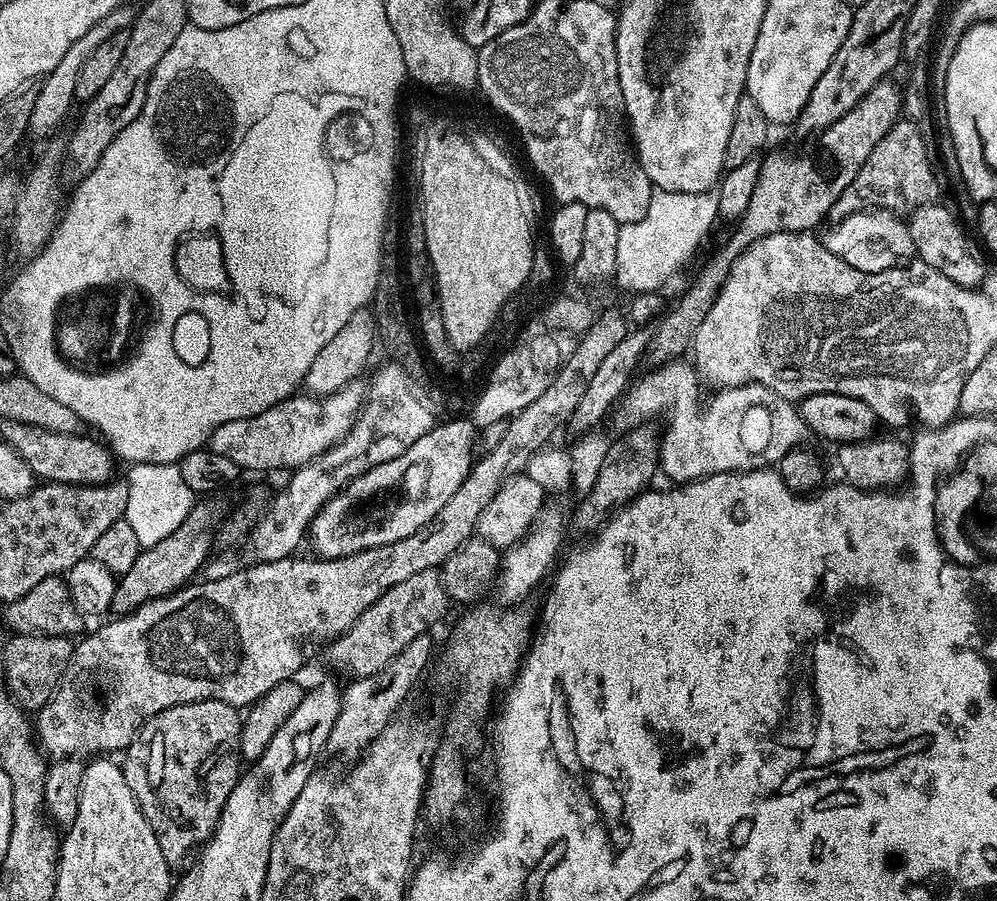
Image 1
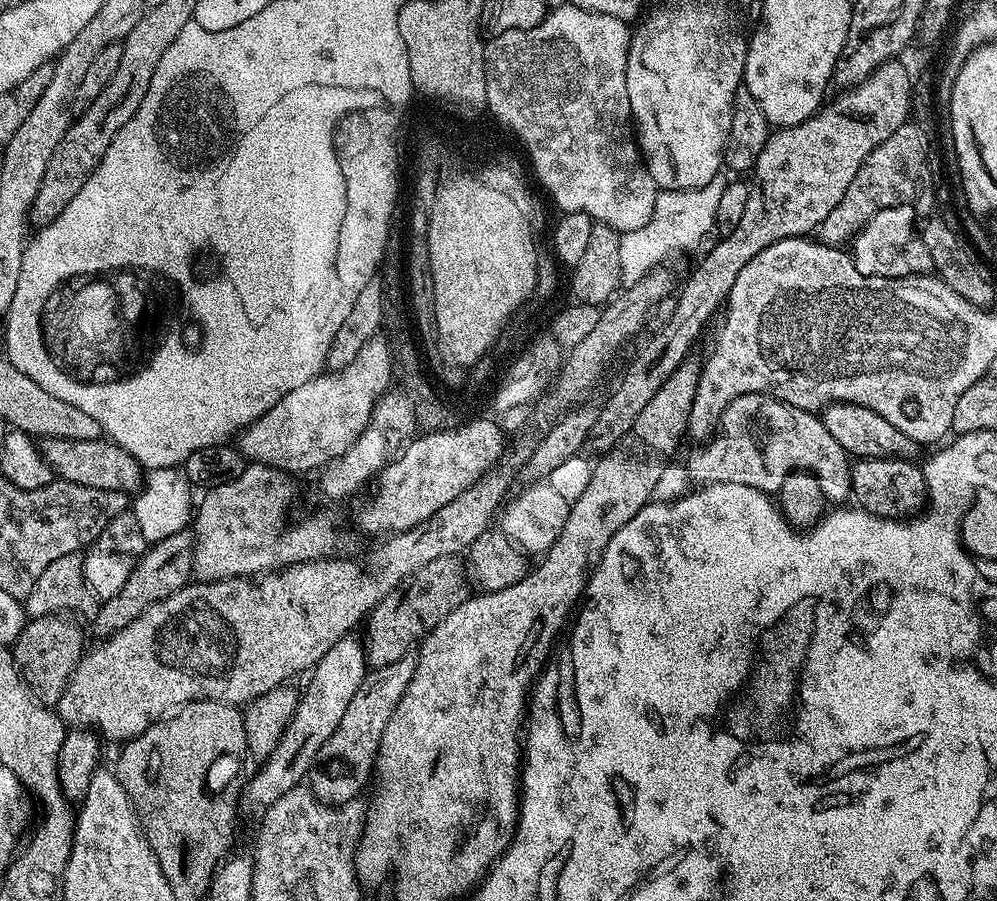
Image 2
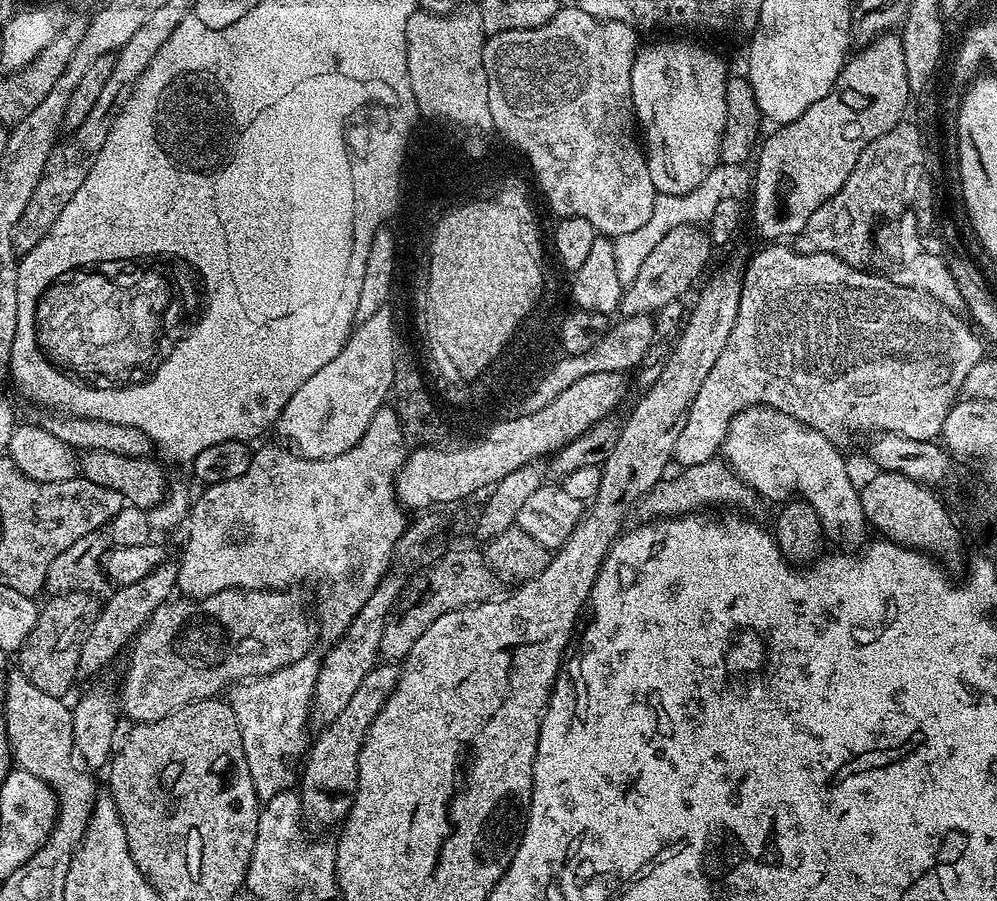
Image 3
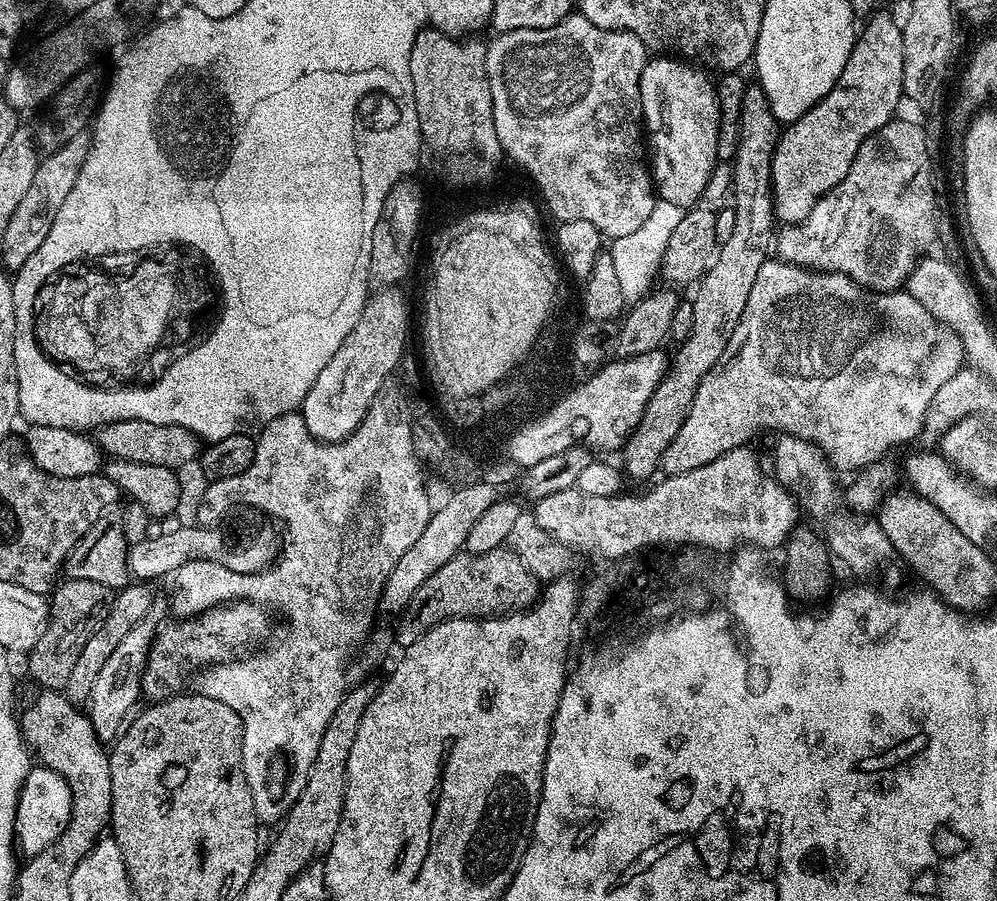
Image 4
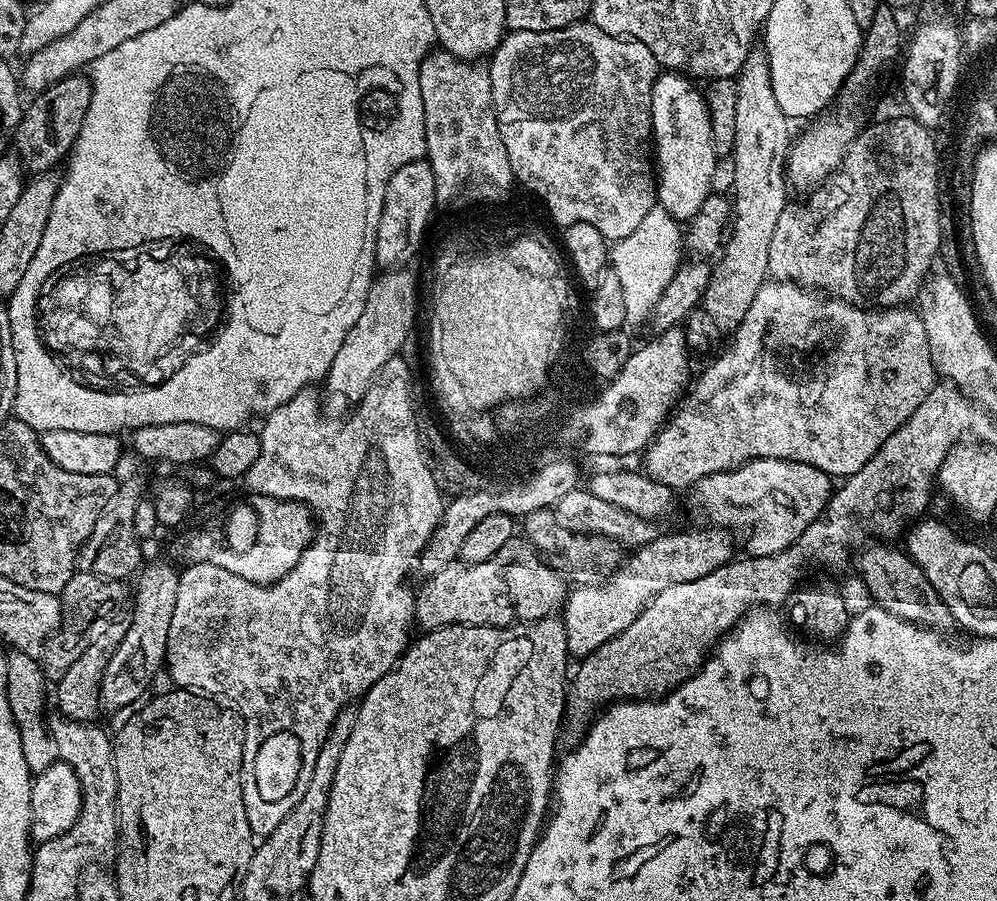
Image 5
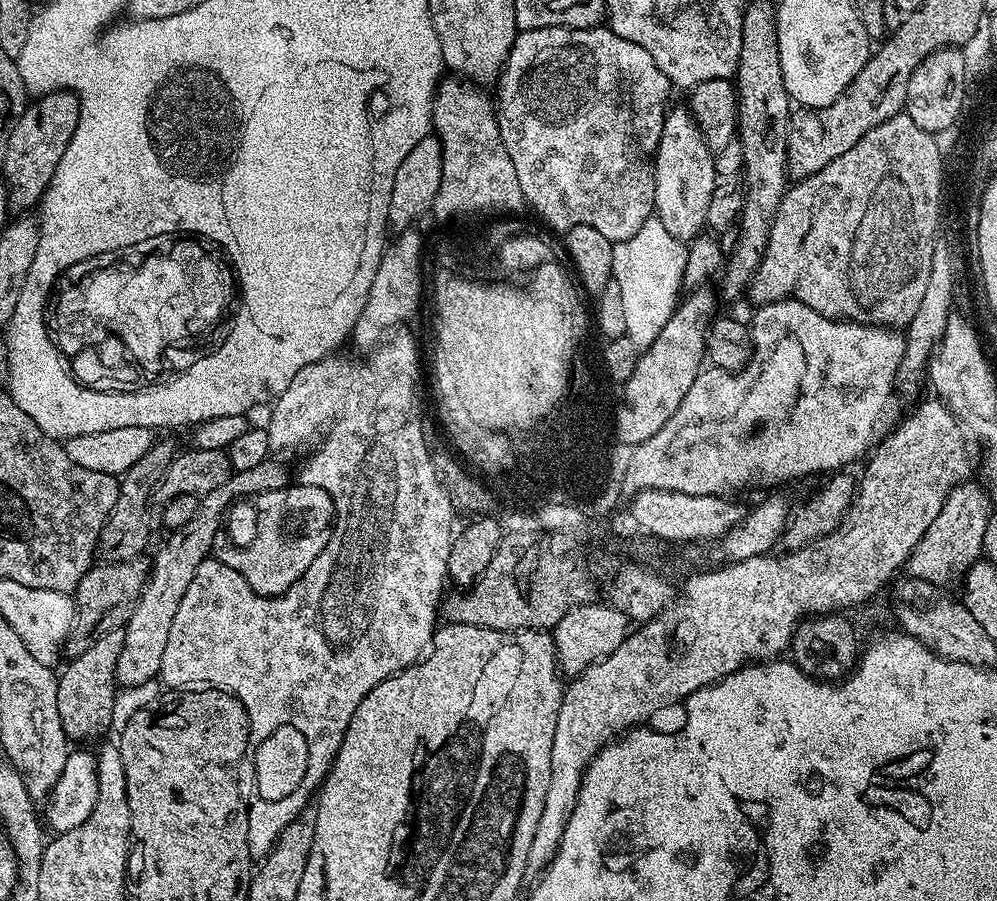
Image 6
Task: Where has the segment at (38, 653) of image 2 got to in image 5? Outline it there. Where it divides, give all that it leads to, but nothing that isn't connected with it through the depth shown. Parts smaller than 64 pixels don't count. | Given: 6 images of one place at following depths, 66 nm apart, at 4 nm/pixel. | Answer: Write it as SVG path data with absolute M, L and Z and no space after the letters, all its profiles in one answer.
M77 570L58 595L60 597L60 626L48 637L38 657L45 677L52 682L60 680L62 674L66 674L66 670L70 670L70 666L78 662L82 650L86 650L86 646L90 646L90 642L94 642L94 638L98 638L98 634L106 630L111 620L121 615L120 607L123 606L124 599L126 599L125 604L129 599L130 588L123 580L107 580L98 574Z

